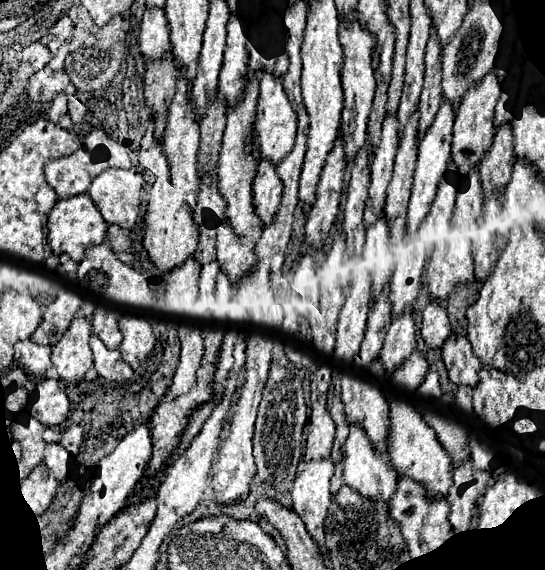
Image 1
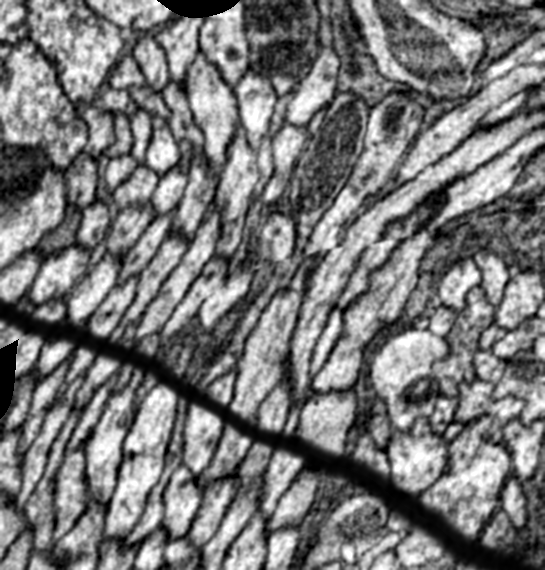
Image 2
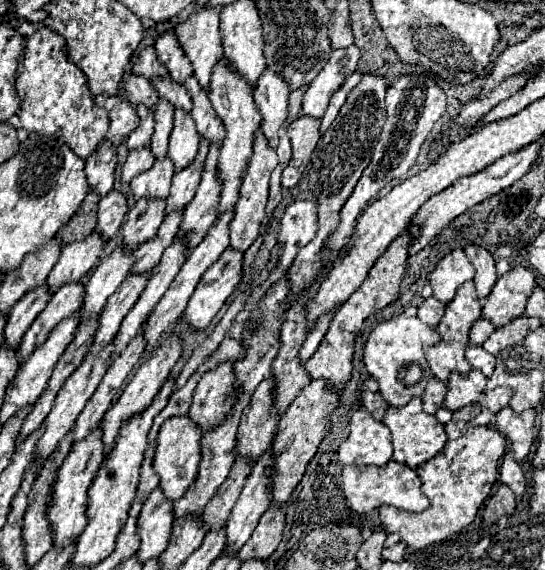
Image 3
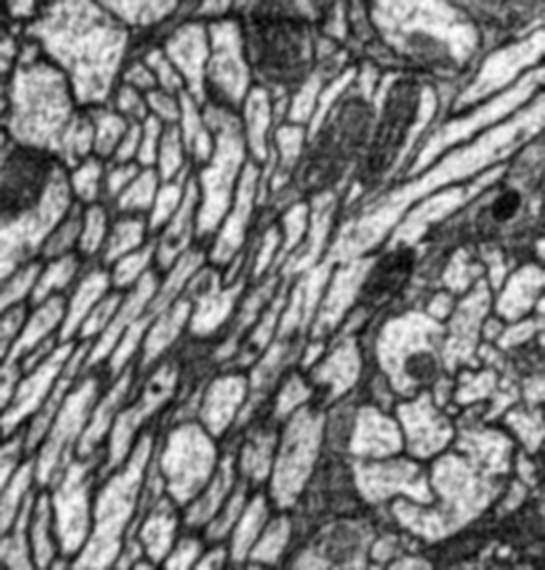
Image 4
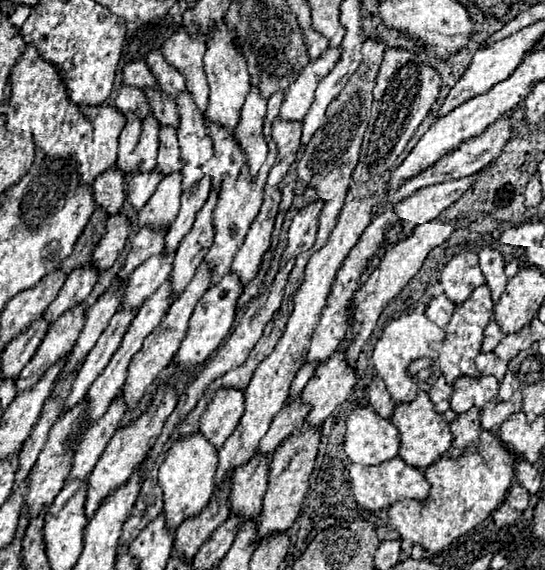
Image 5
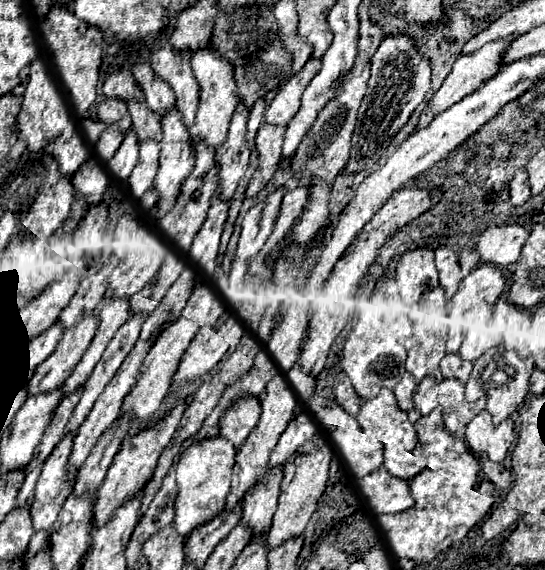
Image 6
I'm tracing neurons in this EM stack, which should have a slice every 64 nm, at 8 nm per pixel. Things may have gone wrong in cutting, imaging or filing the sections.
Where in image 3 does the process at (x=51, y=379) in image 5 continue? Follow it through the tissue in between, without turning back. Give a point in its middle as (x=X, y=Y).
(x=30, y=382)

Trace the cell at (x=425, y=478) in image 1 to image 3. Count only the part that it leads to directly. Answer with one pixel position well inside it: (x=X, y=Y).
(x=232, y=100)

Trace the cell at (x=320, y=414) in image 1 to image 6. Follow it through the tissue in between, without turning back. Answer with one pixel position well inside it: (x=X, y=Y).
(x=270, y=139)

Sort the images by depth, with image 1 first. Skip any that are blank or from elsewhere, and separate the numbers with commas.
1, 2, 3, 4, 5, 6

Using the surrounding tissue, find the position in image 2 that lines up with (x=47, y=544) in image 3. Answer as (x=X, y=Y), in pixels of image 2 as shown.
(x=69, y=525)

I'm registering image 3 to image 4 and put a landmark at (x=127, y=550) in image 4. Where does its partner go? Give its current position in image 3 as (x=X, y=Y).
(x=115, y=554)

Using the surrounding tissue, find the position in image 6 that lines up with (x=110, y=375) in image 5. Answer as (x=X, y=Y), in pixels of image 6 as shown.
(x=128, y=369)

